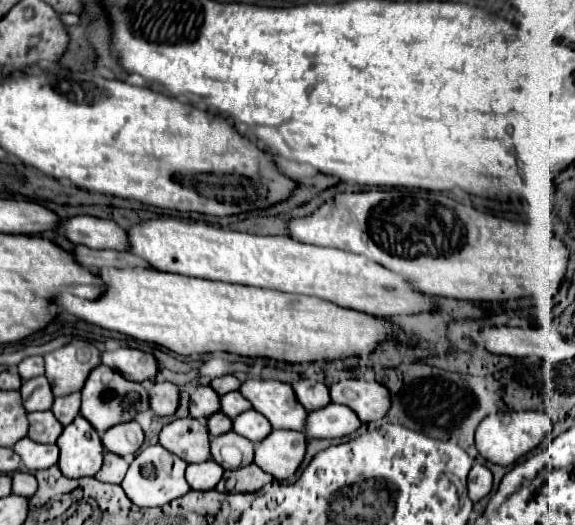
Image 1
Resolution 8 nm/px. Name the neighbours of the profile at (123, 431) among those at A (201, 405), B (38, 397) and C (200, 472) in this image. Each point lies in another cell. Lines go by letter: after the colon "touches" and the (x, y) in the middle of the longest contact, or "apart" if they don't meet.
A: apart
B: apart
C: apart

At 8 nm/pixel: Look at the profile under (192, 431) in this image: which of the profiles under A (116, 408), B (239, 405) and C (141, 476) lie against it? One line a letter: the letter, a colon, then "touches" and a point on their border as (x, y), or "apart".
A: apart
B: apart
C: touches (172, 453)

